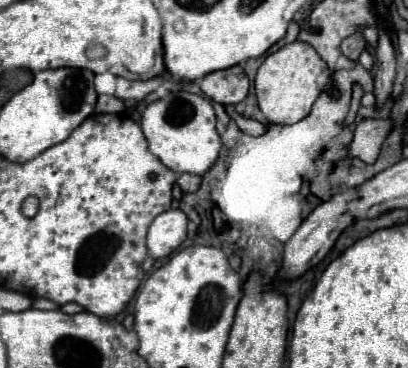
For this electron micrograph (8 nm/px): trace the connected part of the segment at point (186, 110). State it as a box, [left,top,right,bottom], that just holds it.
[140,90,220,174]

